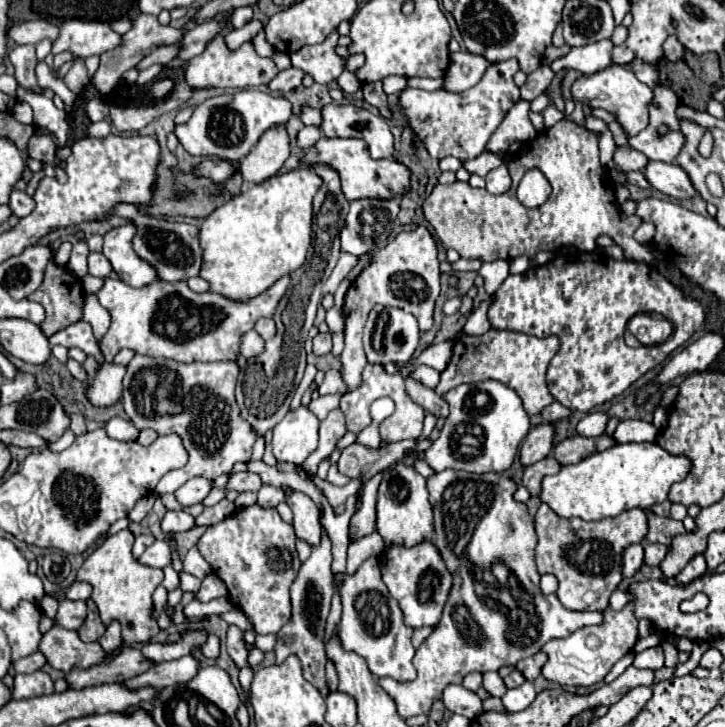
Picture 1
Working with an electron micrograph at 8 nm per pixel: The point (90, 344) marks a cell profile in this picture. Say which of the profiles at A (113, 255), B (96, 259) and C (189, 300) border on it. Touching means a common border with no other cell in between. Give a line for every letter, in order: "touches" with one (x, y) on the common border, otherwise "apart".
A: apart
B: apart
C: touches (102, 353)

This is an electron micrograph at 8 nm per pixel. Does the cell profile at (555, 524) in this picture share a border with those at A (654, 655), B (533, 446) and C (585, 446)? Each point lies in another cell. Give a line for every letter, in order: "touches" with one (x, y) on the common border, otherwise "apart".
A: apart
B: apart
C: apart

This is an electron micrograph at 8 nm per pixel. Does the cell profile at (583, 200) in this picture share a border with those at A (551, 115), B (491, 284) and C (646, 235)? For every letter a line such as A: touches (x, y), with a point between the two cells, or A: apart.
A: touches (556, 122)
B: touches (496, 259)
C: touches (639, 240)

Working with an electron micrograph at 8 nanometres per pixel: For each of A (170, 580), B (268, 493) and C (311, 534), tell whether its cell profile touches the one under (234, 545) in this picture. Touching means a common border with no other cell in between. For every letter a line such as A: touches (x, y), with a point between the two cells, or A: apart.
A: apart
B: touches (264, 507)
C: touches (294, 531)

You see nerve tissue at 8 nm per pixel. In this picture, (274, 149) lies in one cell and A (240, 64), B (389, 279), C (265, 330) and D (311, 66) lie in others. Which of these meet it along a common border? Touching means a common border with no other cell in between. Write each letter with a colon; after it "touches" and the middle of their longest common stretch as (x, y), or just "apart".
A: apart
B: apart
C: apart
D: apart

